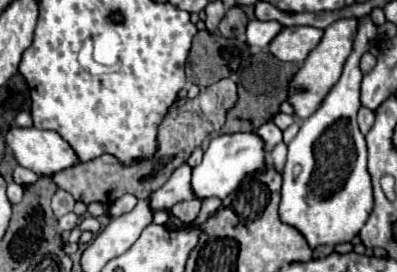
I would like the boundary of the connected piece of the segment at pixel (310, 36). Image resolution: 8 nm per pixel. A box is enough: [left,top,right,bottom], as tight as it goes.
[271,26,323,64]

